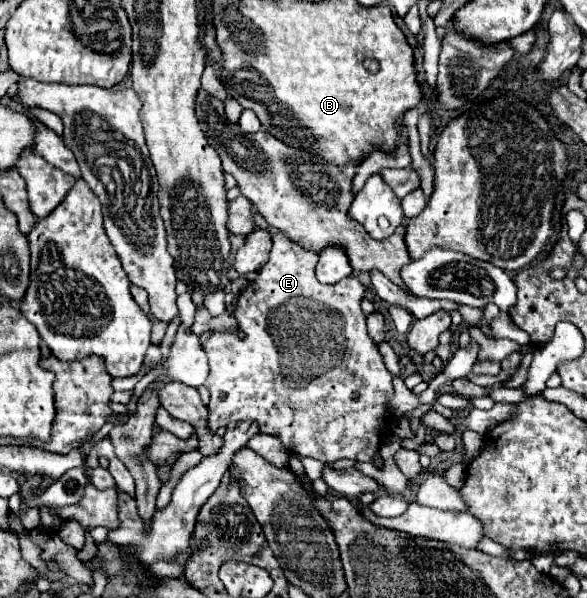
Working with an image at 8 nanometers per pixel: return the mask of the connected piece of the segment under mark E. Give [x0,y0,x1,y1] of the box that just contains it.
[204,230,394,464]

